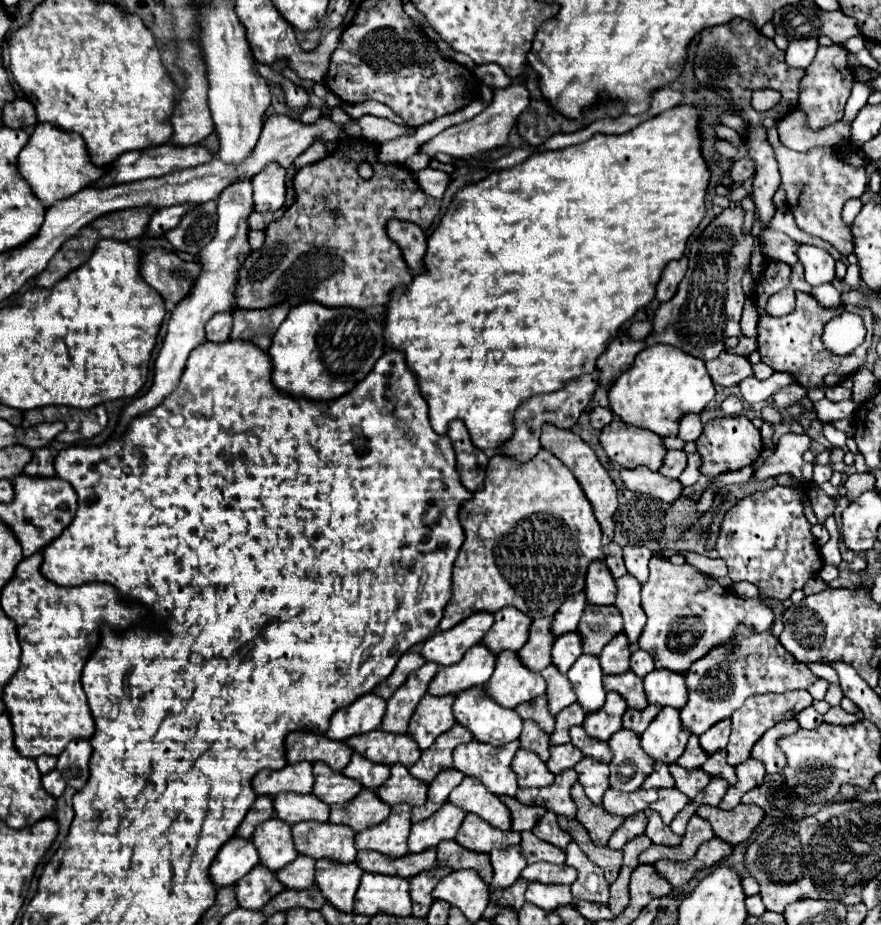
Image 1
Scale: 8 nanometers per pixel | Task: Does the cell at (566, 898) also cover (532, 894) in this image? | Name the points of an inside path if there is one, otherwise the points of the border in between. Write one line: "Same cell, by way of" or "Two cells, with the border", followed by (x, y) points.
Same cell, by way of (550, 898)

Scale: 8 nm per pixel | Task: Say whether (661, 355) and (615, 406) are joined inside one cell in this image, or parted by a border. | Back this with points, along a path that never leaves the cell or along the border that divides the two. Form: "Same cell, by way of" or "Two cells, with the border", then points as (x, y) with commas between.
Same cell, by way of (637, 389)

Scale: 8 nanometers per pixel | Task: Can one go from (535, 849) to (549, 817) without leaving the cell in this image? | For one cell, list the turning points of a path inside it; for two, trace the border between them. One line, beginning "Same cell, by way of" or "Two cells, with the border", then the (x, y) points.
Two cells, with the border (532, 831), (536, 836), (538, 836), (540, 840), (545, 840), (546, 842), (554, 844), (554, 846), (557, 846), (558, 848), (561, 848), (565, 851)

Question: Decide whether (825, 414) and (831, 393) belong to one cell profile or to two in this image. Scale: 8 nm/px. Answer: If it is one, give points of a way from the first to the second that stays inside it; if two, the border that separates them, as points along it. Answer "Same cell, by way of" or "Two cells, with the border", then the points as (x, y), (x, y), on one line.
Two cells, with the border (826, 397), (828, 400), (833, 400), (834, 402), (841, 402), (847, 399), (852, 399)

